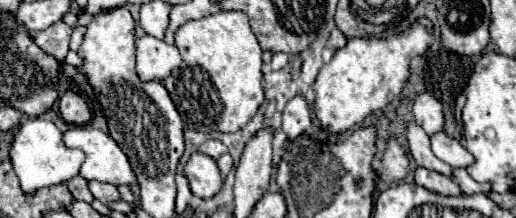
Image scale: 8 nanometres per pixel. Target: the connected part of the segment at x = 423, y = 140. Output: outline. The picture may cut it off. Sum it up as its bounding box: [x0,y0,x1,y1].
[406,123,452,177]

